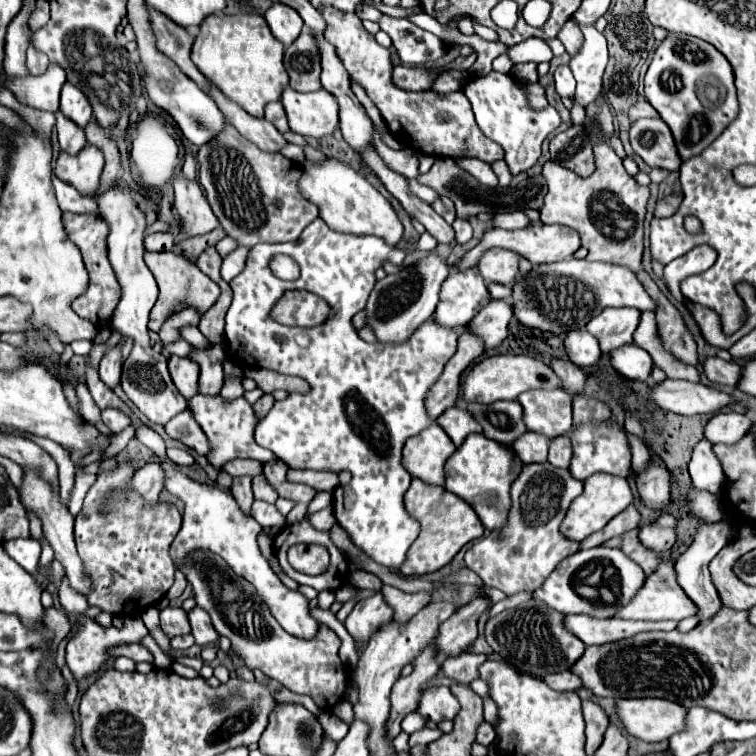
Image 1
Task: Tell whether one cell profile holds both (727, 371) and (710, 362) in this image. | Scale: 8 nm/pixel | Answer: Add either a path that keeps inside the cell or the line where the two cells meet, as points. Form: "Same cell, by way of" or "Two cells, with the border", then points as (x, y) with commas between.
Same cell, by way of (718, 366)

